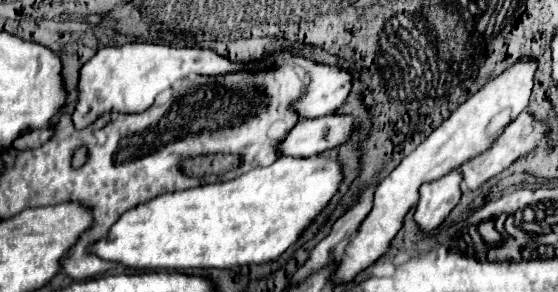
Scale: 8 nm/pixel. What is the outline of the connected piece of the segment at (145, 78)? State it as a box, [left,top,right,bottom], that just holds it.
[72,44,244,130]

